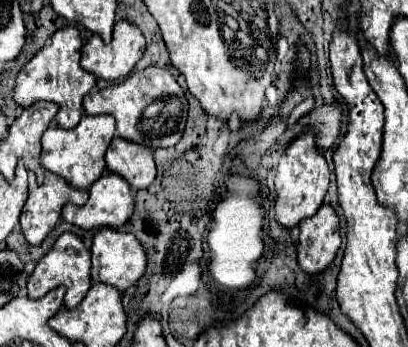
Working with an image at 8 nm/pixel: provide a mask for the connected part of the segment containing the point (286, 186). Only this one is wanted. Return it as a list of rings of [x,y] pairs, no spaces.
[[[304,127],[302,133],[292,139],[292,143],[284,149],[280,163],[276,167],[276,219],[284,227],[294,227],[302,219],[314,215],[324,201],[328,191],[330,169],[324,155],[316,149],[316,139],[312,135],[312,127]]]

